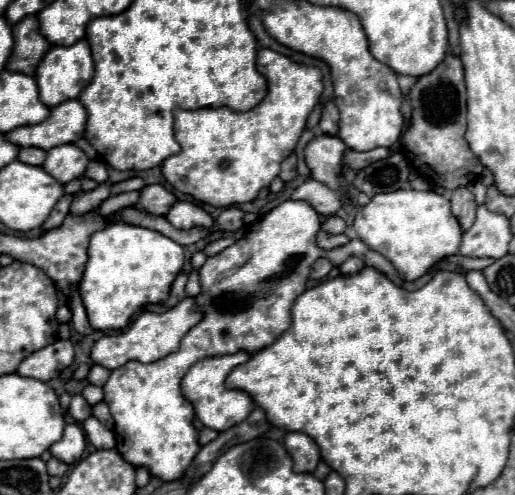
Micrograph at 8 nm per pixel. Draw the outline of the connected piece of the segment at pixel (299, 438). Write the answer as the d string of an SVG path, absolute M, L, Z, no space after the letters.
M290 432L284 440L284 446L294 460L296 472L314 472L316 470L316 466L320 462L320 450L310 436L306 436L302 432Z

